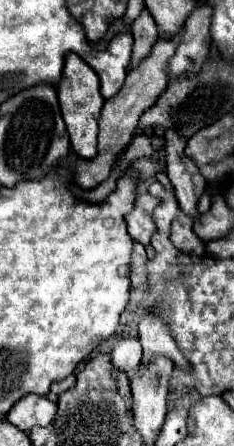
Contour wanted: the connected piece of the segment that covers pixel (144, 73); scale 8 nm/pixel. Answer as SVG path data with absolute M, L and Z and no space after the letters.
M184 28L178 34L174 34L174 36L158 34L158 40L152 46L150 54L134 70L128 72L126 82L120 88L120 92L104 102L102 114L98 118L98 128L100 128L100 132L98 132L98 146L100 146L100 152L90 162L88 160L78 160L78 164L74 168L74 180L82 188L86 188L86 190L94 188L94 186L98 186L100 182L104 182L110 176L112 164L114 164L116 156L124 150L124 146L130 144L130 140L134 136L134 130L138 128L138 120L140 120L142 112L148 110L156 102L160 92L164 92L164 88L168 86L168 60L174 56L176 46L182 40L182 36L184 36Z

